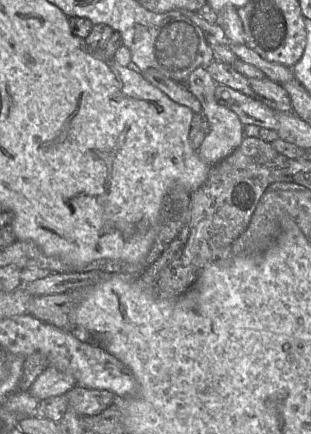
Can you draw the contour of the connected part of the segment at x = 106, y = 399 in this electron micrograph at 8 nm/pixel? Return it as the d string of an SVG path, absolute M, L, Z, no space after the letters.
M75 386L65 395L68 399L68 405L82 417L101 413L114 402L116 397L108 390L80 386Z

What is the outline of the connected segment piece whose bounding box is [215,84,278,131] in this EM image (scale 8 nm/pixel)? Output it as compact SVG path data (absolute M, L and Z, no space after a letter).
M221 84L216 86L215 98L219 104L233 111L243 125L278 130L275 111L259 99L248 97Z

